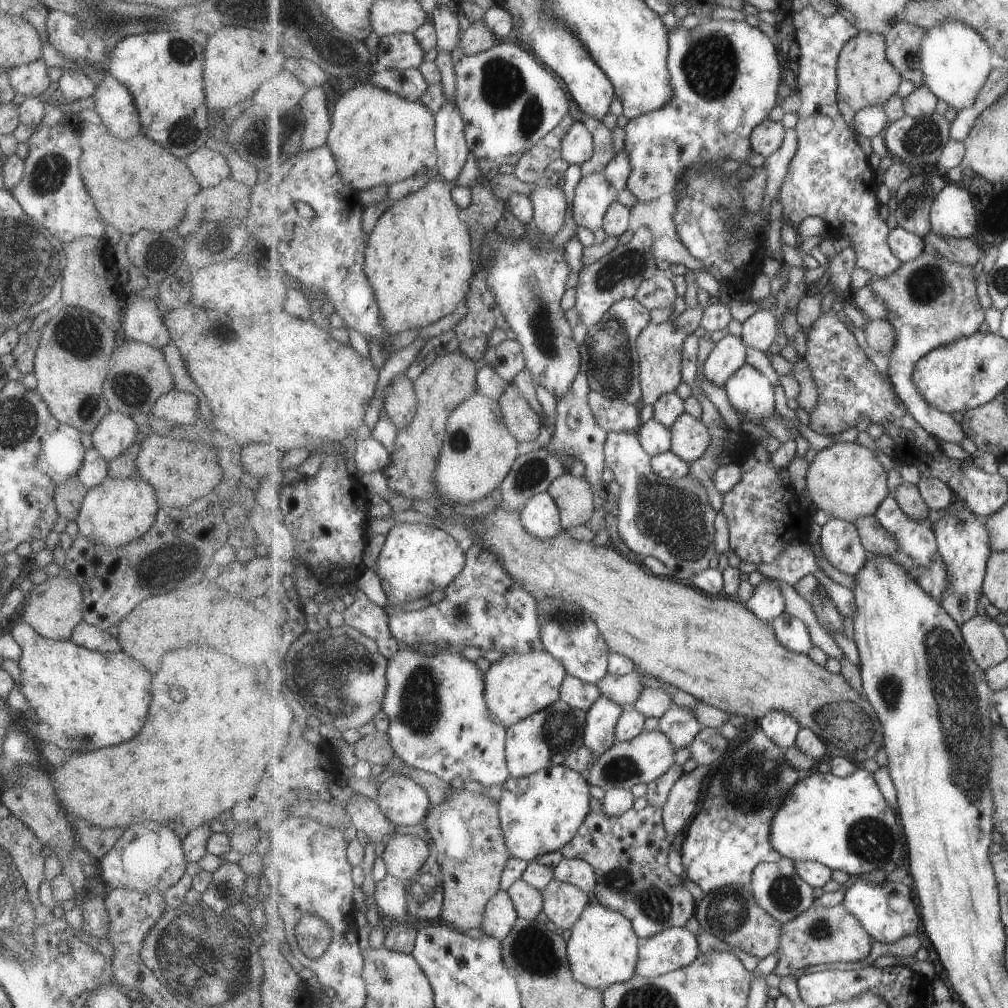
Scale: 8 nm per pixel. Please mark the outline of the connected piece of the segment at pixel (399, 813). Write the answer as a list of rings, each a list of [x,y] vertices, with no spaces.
[[[407,775],[385,780],[375,801],[385,816],[400,828],[423,825],[432,809],[427,790]]]

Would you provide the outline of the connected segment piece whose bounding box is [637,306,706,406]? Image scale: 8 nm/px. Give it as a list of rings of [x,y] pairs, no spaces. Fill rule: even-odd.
[[[703,306],[703,310],[700,307],[697,308],[688,308],[682,314],[679,314],[673,320],[669,320],[669,322],[665,322],[664,324],[655,324],[650,323],[645,330],[641,332],[639,339],[637,340],[637,347],[640,353],[640,376],[641,376],[641,387],[643,388],[643,405],[655,405],[660,399],[661,396],[664,396],[666,393],[677,391],[677,388],[683,383],[683,376],[681,376],[681,362],[683,362],[683,342],[687,340],[687,336],[693,335],[697,328],[701,327],[701,322],[703,319],[704,311],[706,310],[705,306]]]

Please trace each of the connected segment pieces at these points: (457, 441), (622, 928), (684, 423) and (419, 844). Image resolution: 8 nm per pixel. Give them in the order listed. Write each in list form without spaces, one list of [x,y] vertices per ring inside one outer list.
[[[480,393],[467,398],[453,412],[447,424],[448,434],[435,470],[437,480],[433,480],[437,492],[441,492],[443,498],[467,505],[481,502],[497,486],[501,487],[517,456],[520,456],[517,450],[519,441],[503,422],[503,418],[500,400]]]
[[[600,903],[589,904],[579,922],[571,930],[568,956],[577,981],[589,988],[605,992],[609,990],[609,986],[627,982],[637,975],[642,941],[627,916]]]
[[[691,414],[682,415],[672,427],[672,452],[689,464],[703,458],[712,445],[709,426]]]
[[[397,833],[387,842],[383,854],[387,874],[409,885],[433,853],[433,846],[421,836]]]

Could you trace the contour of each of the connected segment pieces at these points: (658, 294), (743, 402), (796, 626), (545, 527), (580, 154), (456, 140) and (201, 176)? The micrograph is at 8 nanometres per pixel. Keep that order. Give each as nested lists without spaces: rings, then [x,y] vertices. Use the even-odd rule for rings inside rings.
[[[668,272],[655,274],[654,278],[649,278],[639,286],[635,298],[649,311],[674,306],[677,292],[670,277]]]
[[[751,364],[739,368],[727,380],[724,390],[737,413],[751,420],[759,422],[775,414],[775,388],[771,380]]]
[[[783,612],[772,624],[777,640],[785,648],[797,654],[809,654],[809,650],[814,646],[813,638],[807,624],[802,619]]]
[[[548,491],[533,496],[527,502],[521,511],[521,522],[527,532],[539,538],[553,538],[564,532],[560,509]]]
[[[575,122],[562,143],[562,158],[569,165],[585,164],[593,156],[593,134],[583,122]]]
[[[447,100],[436,114],[436,146],[439,177],[456,188],[456,179],[467,164],[470,152],[465,140],[465,122],[456,100]]]
[[[199,148],[185,158],[187,168],[197,180],[200,189],[210,188],[223,180],[230,179],[230,168],[227,160],[219,152],[209,148]]]

